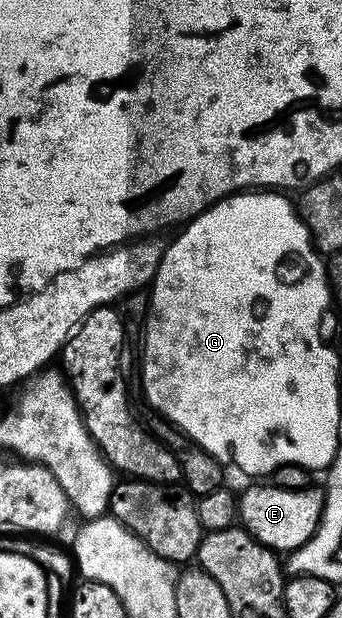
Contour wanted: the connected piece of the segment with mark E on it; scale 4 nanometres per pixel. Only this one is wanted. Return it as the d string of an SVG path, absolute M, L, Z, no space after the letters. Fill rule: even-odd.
M265 485L247 488L237 499L237 513L251 535L279 553L290 553L311 539L323 515L325 493L322 488L279 489Z

